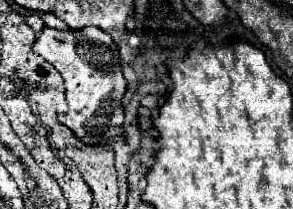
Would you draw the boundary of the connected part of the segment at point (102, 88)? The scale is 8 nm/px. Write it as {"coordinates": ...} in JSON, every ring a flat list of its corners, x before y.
{"coordinates":[[94,26,70,32,44,28,36,36,32,50,50,62,64,78,68,112,58,116,64,126,68,126,88,146,102,146,110,140,124,140,122,96,126,92,126,80,122,76,118,50,110,34,96,30]]}

